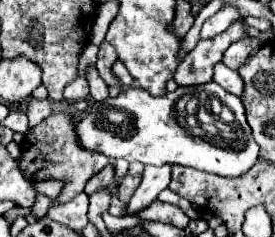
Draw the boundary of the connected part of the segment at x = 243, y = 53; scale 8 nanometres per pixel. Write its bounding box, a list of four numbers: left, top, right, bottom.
[223,39,257,71]

